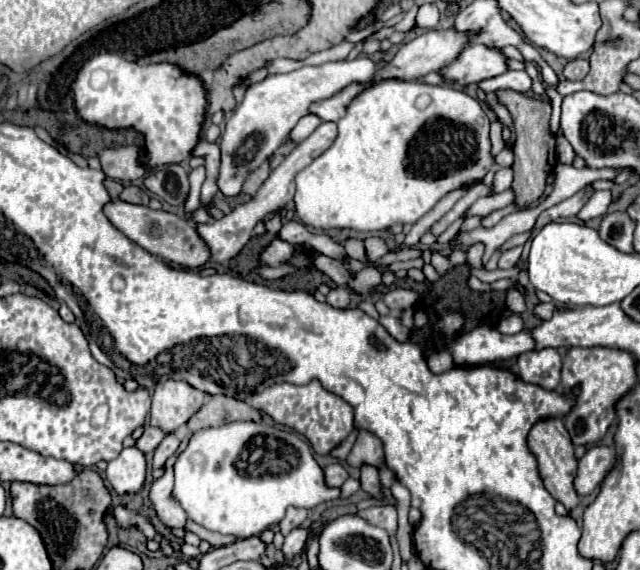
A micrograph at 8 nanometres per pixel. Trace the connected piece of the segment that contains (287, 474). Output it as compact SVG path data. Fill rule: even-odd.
M233 422L221 428L205 428L193 434L189 446L175 462L173 496L185 508L189 520L221 534L235 534L237 538L259 536L263 530L281 522L287 508L313 508L321 502L339 498L341 488L331 488L313 452L299 434L257 422Z

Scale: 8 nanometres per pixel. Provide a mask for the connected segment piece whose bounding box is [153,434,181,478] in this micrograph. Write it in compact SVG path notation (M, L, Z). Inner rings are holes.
M167 434L163 438L163 442L155 448L155 456L153 456L153 478L161 478L165 474L165 462L177 450L179 442L181 440L179 440L177 434Z

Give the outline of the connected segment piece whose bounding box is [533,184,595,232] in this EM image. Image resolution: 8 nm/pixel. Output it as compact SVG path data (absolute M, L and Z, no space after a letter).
M587 184L587 186L585 186L583 190L579 190L575 196L571 196L571 198L563 200L561 204L557 204L557 206L545 210L545 212L539 216L539 220L537 220L537 224L535 224L533 230L537 232L550 222L580 223L581 221L577 218L577 212L587 204L587 200L589 200L593 194L595 194L593 186Z

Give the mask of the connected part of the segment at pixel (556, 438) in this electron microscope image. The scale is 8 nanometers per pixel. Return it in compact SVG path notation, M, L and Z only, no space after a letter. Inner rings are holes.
M551 418L551 420L541 420L541 424L535 424L529 432L529 448L533 448L533 454L537 456L539 462L539 472L541 478L545 482L545 488L549 490L549 494L565 504L567 510L573 510L579 504L579 494L575 490L575 476L577 476L577 466L579 460L575 458L575 446L571 442L571 436L565 428L565 422L561 418Z

